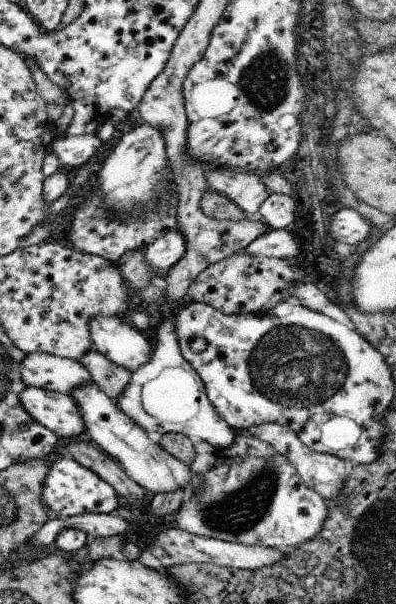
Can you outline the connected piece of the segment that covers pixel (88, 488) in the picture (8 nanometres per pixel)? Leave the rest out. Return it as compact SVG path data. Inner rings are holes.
M58 455L55 463L49 467L47 477L43 481L43 493L41 493L41 503L46 510L57 513L59 518L87 513L116 513L119 506L118 498L115 489L109 483L103 481L99 475L86 469L76 460L64 459L60 455Z

